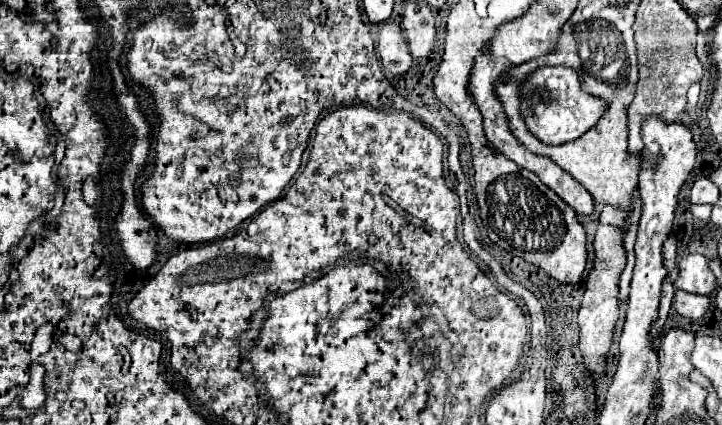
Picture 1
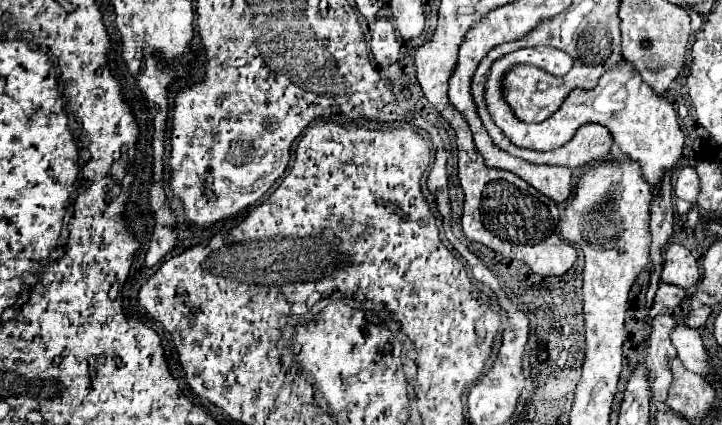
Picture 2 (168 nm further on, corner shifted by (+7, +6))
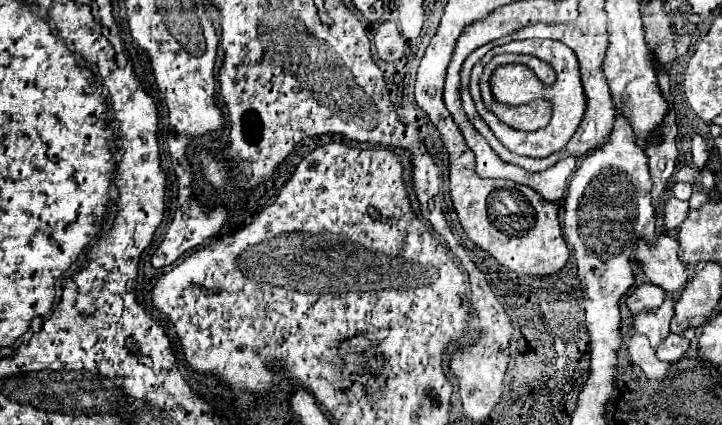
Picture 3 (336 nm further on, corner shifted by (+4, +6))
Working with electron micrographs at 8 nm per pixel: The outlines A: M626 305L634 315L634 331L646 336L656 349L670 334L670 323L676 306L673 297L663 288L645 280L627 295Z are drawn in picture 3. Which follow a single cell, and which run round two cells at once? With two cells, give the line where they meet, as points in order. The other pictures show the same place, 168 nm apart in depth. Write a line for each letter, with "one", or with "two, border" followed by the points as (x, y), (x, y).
A: two, border (668, 295), (656, 308), (633, 314)

